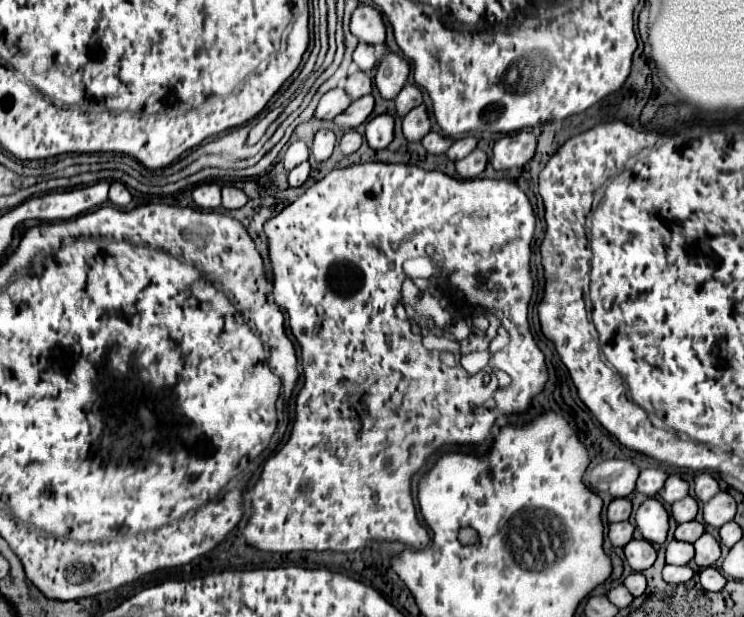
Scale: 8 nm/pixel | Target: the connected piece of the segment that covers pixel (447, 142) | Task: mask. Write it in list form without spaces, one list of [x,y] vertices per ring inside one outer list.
[[[429,132],[429,134],[421,140],[421,144],[423,144],[425,150],[431,152],[431,154],[443,154],[443,152],[447,152],[447,148],[453,144],[453,138],[441,136],[441,134],[437,134],[437,132]]]

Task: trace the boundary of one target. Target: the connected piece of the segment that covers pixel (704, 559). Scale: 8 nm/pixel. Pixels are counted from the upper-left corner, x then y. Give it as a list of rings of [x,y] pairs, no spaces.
[[[705,532],[693,546],[695,546],[695,562],[701,568],[713,566],[721,556],[721,546],[709,532]]]

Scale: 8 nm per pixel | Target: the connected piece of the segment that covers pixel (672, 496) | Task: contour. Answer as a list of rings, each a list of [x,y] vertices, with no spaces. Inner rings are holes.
[[[669,476],[665,482],[665,488],[659,492],[659,498],[671,506],[673,502],[685,498],[687,494],[689,494],[689,484],[679,476]]]

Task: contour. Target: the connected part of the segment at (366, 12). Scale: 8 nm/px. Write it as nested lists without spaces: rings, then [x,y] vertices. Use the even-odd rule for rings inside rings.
[[[361,4],[353,16],[351,16],[351,32],[367,44],[383,44],[385,42],[385,22],[383,22],[383,14],[369,6],[369,4]]]

